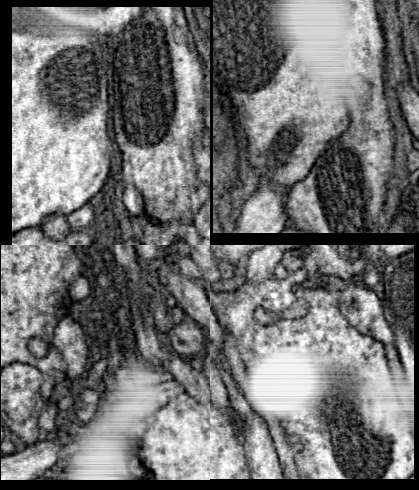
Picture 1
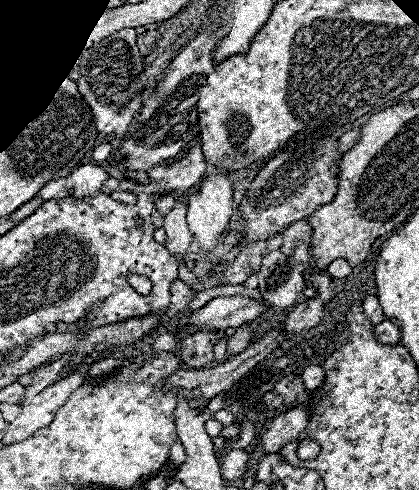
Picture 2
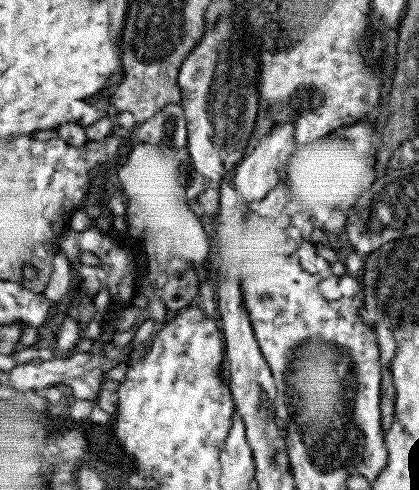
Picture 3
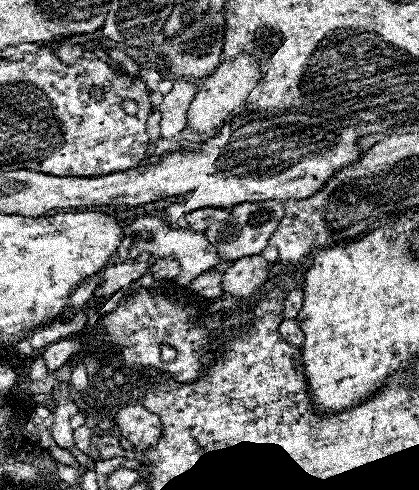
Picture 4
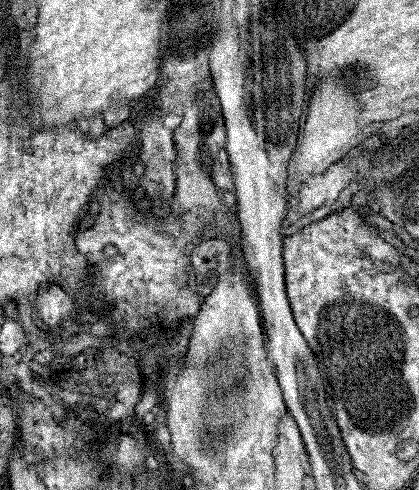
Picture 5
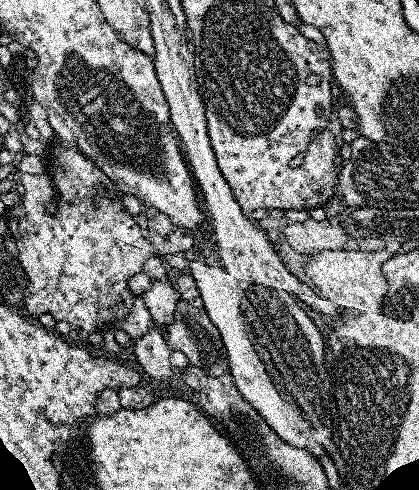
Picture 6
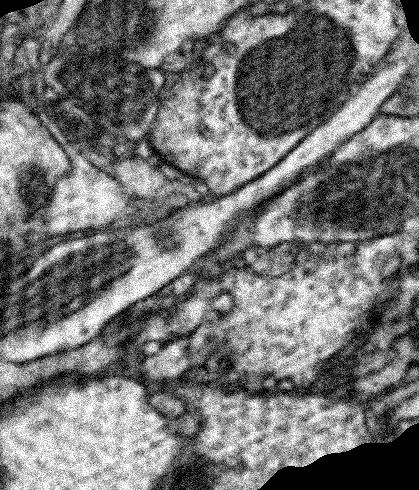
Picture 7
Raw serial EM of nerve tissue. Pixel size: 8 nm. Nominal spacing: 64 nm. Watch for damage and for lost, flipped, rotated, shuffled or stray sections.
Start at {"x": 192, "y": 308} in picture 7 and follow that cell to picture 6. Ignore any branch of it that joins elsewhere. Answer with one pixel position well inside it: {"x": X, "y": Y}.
{"x": 161, "y": 300}

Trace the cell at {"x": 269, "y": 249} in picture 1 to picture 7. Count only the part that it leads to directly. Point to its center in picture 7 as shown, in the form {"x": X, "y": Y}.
{"x": 137, "y": 177}

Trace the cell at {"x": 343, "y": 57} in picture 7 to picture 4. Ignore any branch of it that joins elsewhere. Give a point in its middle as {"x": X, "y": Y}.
{"x": 34, "y": 113}

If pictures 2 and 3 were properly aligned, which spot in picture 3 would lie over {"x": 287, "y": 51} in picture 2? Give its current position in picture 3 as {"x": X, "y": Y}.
{"x": 324, "y": 16}

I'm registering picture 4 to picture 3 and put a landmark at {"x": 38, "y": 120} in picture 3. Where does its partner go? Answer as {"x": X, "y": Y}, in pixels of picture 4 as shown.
{"x": 311, "y": 364}

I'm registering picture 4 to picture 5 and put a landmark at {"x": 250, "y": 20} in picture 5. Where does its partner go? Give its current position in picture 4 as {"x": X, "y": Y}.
{"x": 341, "y": 143}

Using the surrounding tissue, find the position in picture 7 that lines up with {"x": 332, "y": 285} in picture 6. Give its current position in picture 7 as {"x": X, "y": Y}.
{"x": 105, "y": 212}

